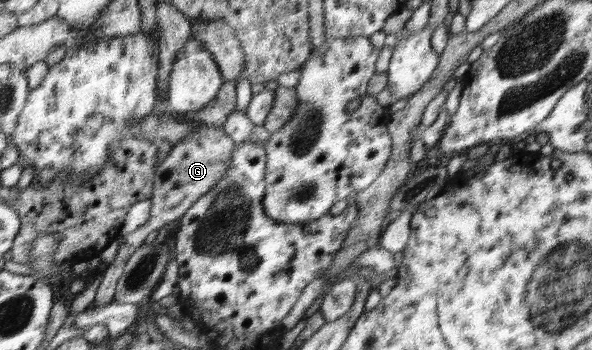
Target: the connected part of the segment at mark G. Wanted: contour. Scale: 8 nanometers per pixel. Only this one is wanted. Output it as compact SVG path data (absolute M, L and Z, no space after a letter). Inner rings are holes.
M195 122L195 124L199 124L197 131L173 144L172 149L161 161L150 198L152 202L151 214L143 226L125 234L124 242L118 246L115 259L108 264L102 281L97 287L92 307L105 306L114 300L114 292L122 275L124 262L145 242L145 238L150 232L159 231L163 226L183 217L192 208L192 205L196 204L198 198L208 194L226 176L234 151L237 149L236 143L220 128L205 125L205 123Z

